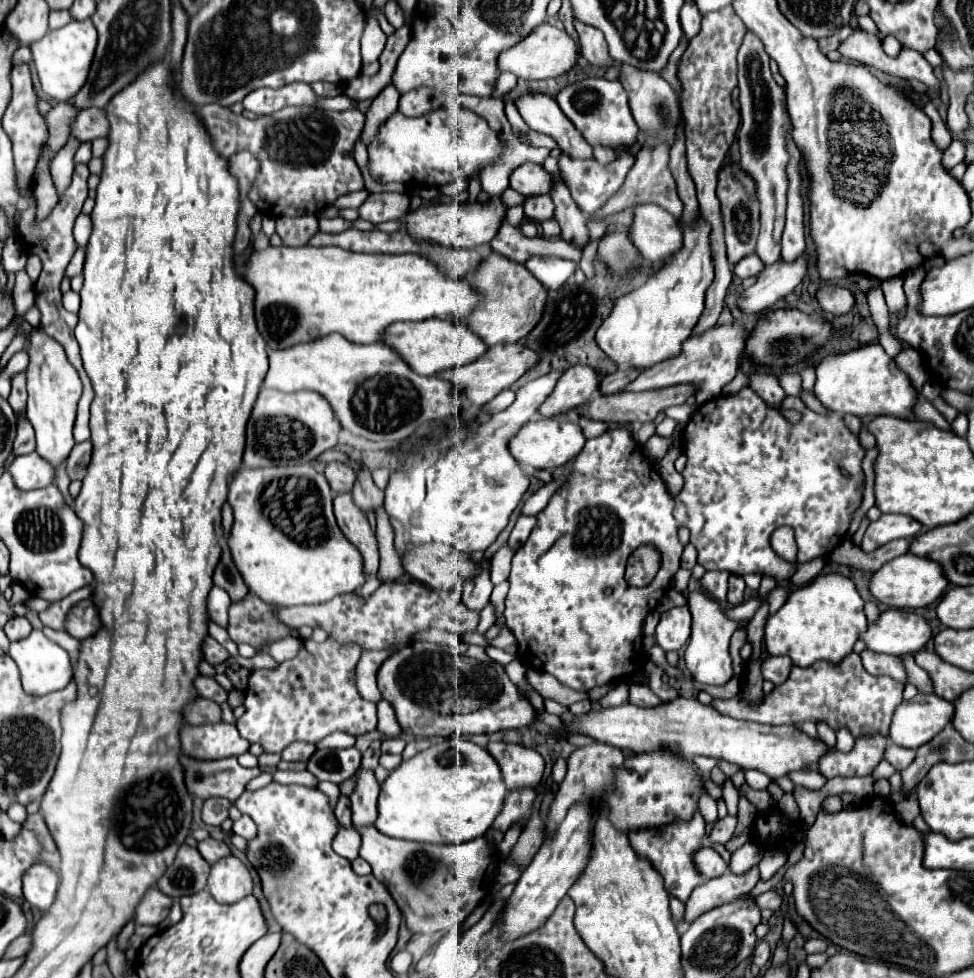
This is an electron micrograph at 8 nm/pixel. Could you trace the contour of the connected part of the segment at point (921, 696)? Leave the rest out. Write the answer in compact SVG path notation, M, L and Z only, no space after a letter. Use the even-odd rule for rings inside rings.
M917 693L911 701L903 701L895 709L891 721L891 741L901 747L919 749L931 741L937 731L949 725L951 717L953 705L949 701L937 697L935 693Z

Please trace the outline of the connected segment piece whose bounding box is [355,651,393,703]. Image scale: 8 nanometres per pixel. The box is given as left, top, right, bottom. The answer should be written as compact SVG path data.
M365 651L355 665L355 687L365 701L379 703L381 693L377 689L377 669L393 651Z

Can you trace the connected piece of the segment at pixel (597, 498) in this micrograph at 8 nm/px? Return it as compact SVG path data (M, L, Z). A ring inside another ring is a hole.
M611 427L601 437L589 439L585 443L583 451L571 463L567 463L567 469L569 469L569 473L567 473L565 481L563 481L563 485L553 493L553 497L549 499L547 507L541 513L537 513L537 525L533 527L529 539L525 541L525 545L521 545L521 549L515 551L513 567L511 567L511 575L509 575L509 609L505 609L505 619L509 623L511 633L515 635L517 643L519 643L517 645L517 657L521 659L521 663L525 667L551 673L559 683L563 683L563 685L567 685L567 687L571 687L575 691L589 691L589 689L593 689L597 685L609 683L611 679L627 677L631 673L639 671L641 665L645 663L645 651L643 651L643 645L641 645L643 621L645 621L647 613L659 603L659 599L669 589L671 579L673 579L673 575L679 569L679 559L681 559L681 553L683 553L683 545L677 539L677 525L675 525L675 519L673 519L675 499L669 495L669 491L667 491L661 475L657 473L655 465L651 465L649 459L643 455L643 447L633 439L629 429L625 429L625 427ZM641 545L653 545L661 553L661 567L659 567L655 579L647 587L639 589L639 587L629 587L625 583L625 579L623 579L623 573L625 573L627 555L631 555ZM605 587L611 587L613 595L605 595L603 593Z

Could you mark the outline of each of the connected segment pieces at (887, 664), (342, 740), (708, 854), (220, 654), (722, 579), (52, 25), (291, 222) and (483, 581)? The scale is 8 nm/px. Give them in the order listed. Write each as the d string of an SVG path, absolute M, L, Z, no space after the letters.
M865 649L861 653L861 659L863 659L863 667L871 675L889 675L903 685L907 683L907 671L905 671L905 665L903 665L901 657L883 655L883 653L875 653L871 649Z
M343 731L331 733L317 743L319 749L345 749L345 747L353 747L353 745L355 745L355 737L349 733L343 733Z
M701 847L701 851L697 851L695 855L695 865L705 881L719 877L727 871L727 863L721 859L721 855L713 847Z
M207 637L205 639L205 643L203 643L203 655L205 655L205 661L207 663L211 663L211 665L221 665L221 663L225 663L231 655L227 653L227 649L225 647L221 647L215 639L211 639L211 637Z
M707 571L701 579L699 585L701 589L711 595L717 601L727 601L729 573L727 571Z
M51 11L49 13L49 29L59 29L59 27L67 25L71 19L73 17L69 11Z
M315 215L277 219L277 233L283 239L283 245L293 245L293 247L307 245L317 231L319 231L319 219Z
M483 557L479 565L481 565L481 573L465 581L463 585L463 603L469 609L483 609L489 603L489 595L493 591L493 583L489 579L489 569L491 569L489 561Z

